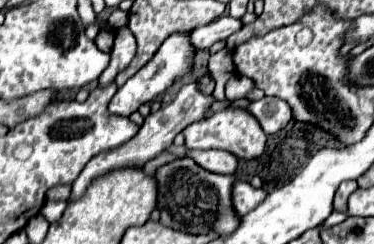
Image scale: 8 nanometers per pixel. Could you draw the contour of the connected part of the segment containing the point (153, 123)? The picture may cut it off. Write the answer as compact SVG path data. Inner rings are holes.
M195 83L185 85L185 87L179 91L179 95L177 95L177 99L175 99L173 103L169 103L167 107L163 107L163 109L159 109L159 111L155 111L155 113L149 113L149 115L145 117L145 123L141 125L139 133L137 133L133 139L129 139L127 143L123 143L123 145L117 147L117 149L111 149L111 151L105 151L105 153L101 153L101 155L95 155L95 157L87 163L87 167L81 171L79 179L73 183L73 191L71 191L69 201L79 199L79 197L85 193L85 189L89 187L89 183L91 183L97 175L103 175L103 173L109 171L109 169L121 169L121 167L129 167L129 165L131 165L131 167L141 167L141 165L145 165L149 159L157 157L161 151L165 151L165 149L173 143L173 139L175 139L177 133L181 133L181 131L183 131L187 125L191 125L193 121L203 119L203 115L207 113L207 109L209 109L209 105L211 105L213 101L215 101L213 95L203 95L203 93L197 89Z

